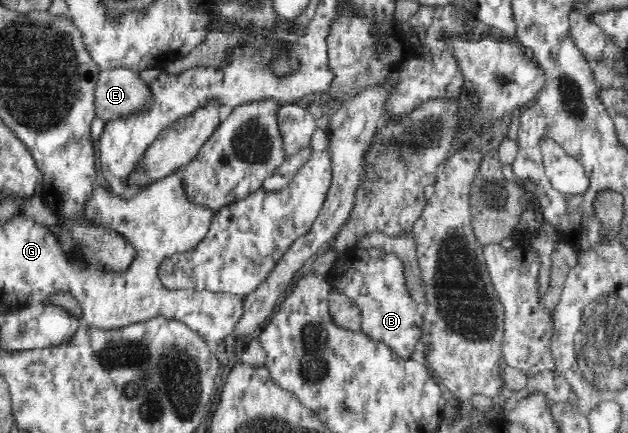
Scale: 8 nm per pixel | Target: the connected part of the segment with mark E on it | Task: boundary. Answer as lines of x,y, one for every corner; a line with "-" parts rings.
116,69
108,72
100,72
94,88
94,105
96,116
105,122
126,117
130,112
143,110
151,102
149,85
140,77
140,73

